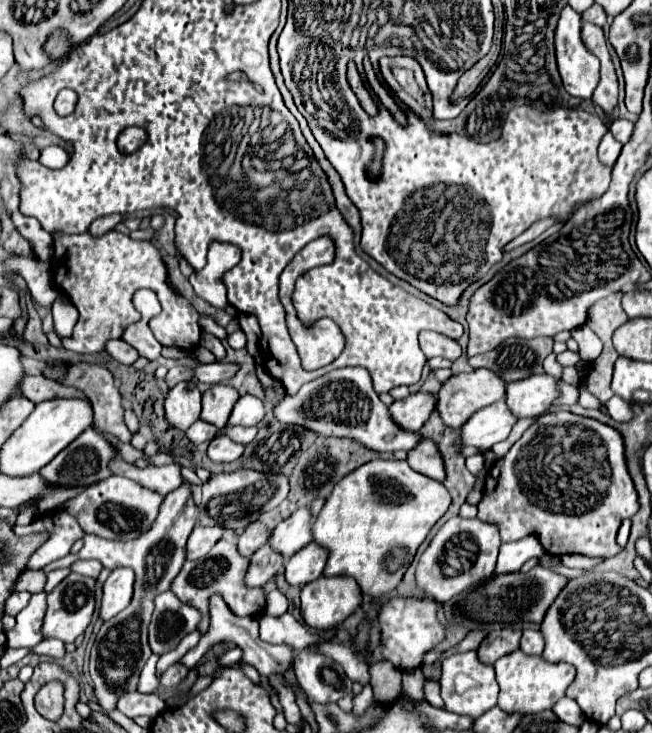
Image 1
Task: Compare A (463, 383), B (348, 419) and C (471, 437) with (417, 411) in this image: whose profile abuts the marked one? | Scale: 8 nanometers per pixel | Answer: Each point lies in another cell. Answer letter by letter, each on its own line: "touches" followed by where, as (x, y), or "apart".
A: touches (437, 400)
B: touches (399, 423)
C: apart

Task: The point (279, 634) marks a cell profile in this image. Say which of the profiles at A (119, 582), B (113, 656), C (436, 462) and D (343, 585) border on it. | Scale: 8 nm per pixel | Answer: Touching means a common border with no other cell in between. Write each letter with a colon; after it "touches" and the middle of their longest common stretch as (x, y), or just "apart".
A: apart
B: apart
C: apart
D: touches (313, 630)

